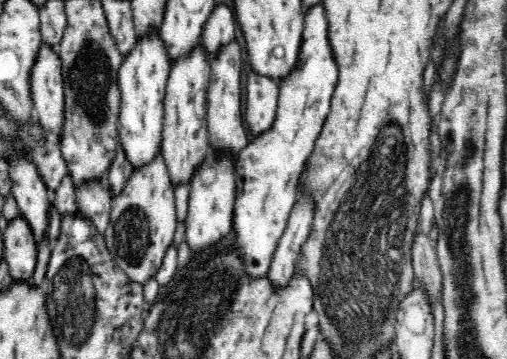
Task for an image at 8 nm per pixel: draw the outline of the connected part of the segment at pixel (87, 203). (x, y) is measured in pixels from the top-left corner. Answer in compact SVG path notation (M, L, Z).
M94 180L80 185L76 191L78 211L96 225L98 233L105 234L114 203L108 181Z

